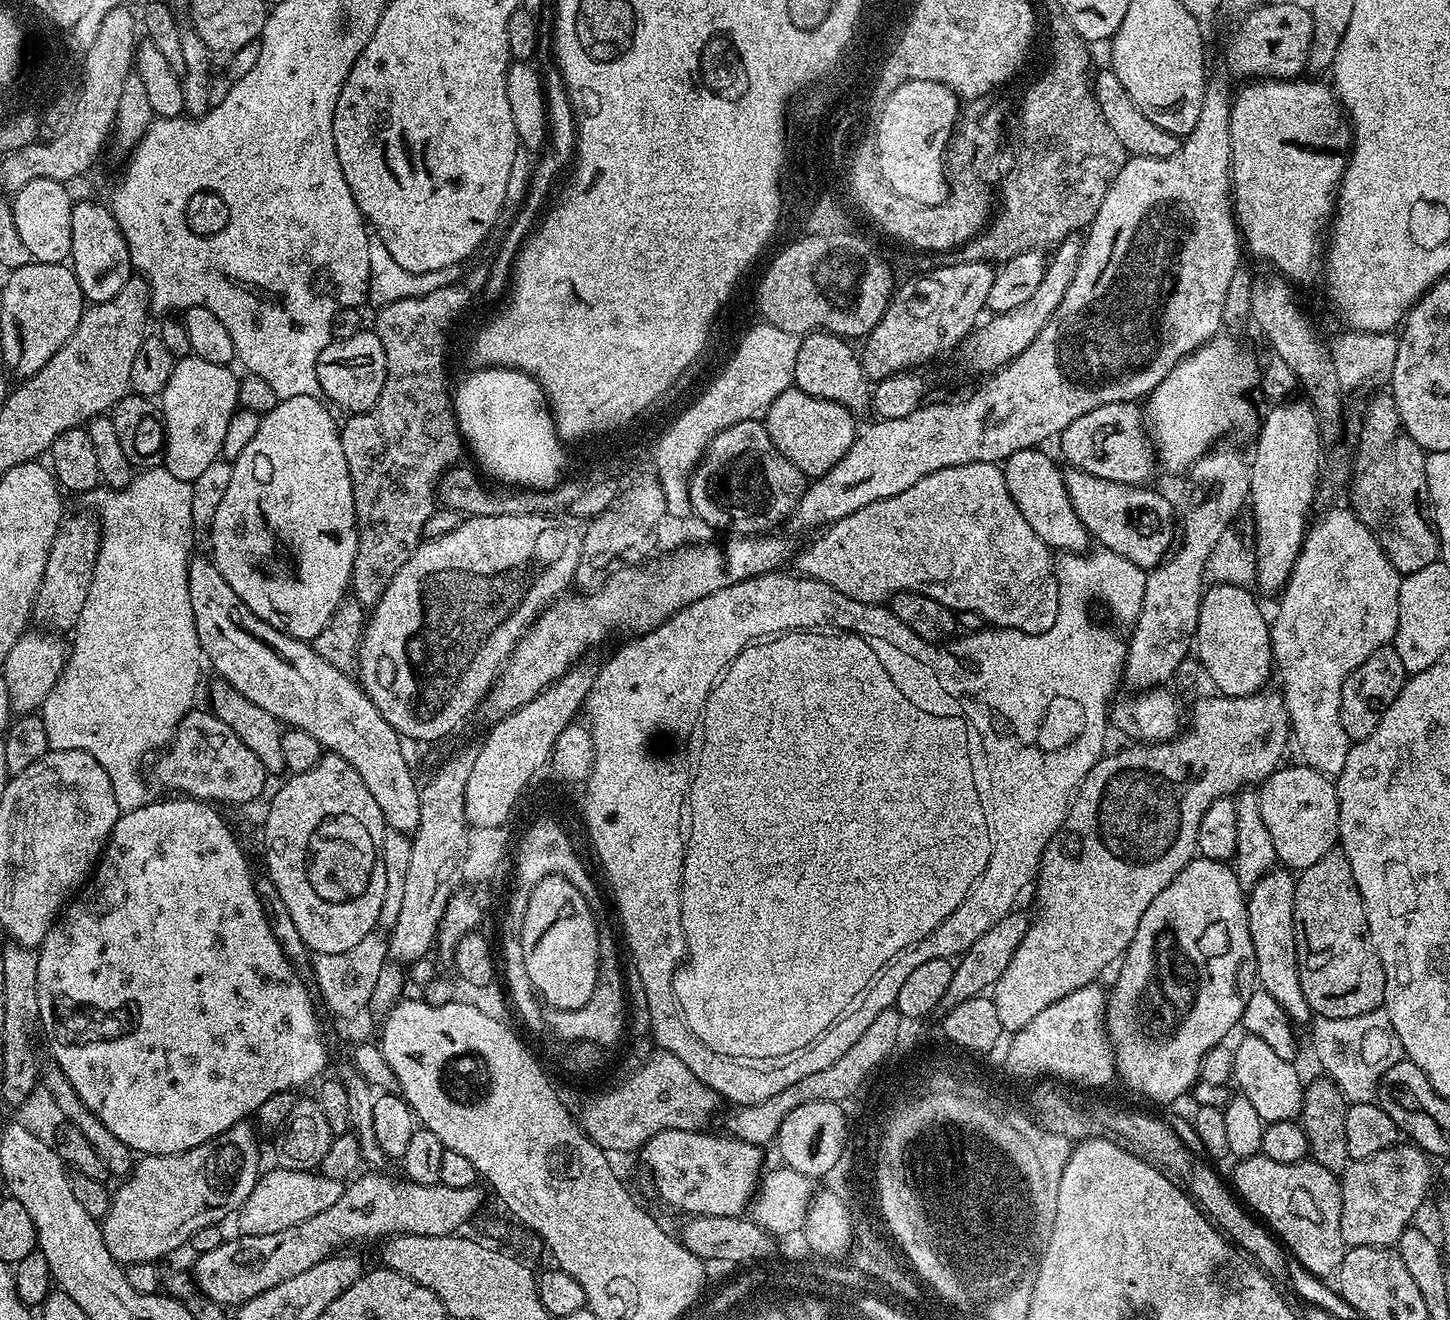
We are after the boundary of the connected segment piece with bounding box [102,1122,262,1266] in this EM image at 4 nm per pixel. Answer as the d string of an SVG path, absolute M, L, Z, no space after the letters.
M241 1122L202 1142L202 1146L194 1146L185 1152L165 1156L141 1155L121 1183L125 1184L112 1192L112 1205L102 1220L106 1250L110 1250L110 1254L121 1266L147 1260L160 1262L163 1256L178 1251L183 1244L185 1247L196 1232L202 1230L202 1226L220 1224L228 1215L231 1217L236 1214L250 1197L256 1181L262 1175L260 1144L256 1141L256 1136L258 1137L257 1129L251 1123Z

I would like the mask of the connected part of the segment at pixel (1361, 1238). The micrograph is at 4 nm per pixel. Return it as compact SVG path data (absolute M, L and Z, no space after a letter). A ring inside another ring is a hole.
M1397 1142L1391 1148L1378 1150L1371 1158L1362 1158L1348 1163L1339 1177L1342 1194L1342 1238L1348 1248L1370 1246L1386 1248L1399 1245L1400 1236L1413 1223L1416 1211L1428 1196L1428 1187L1434 1184L1434 1160L1422 1148L1411 1142Z

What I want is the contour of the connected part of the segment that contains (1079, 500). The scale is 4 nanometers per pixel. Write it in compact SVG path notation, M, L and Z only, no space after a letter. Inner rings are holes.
M1069 467L1064 472L1064 485L1070 494L1074 514L1078 514L1082 526L1086 526L1089 537L1099 547L1109 548L1114 554L1122 554L1122 558L1145 570L1157 568L1173 551L1178 536L1178 520L1175 515L1172 517L1171 502L1162 493L1155 492L1152 486L1110 482L1110 478L1094 478L1094 474L1086 474L1074 467Z

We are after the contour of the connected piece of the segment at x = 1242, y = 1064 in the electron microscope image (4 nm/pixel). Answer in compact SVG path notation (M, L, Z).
M1241 1035L1241 1040L1236 1044L1236 1053L1232 1056L1232 1072L1236 1075L1236 1084L1239 1095L1245 1096L1254 1106L1254 1111L1258 1113L1258 1118L1262 1118L1265 1124L1274 1122L1286 1122L1287 1120L1296 1120L1303 1110L1303 1096L1305 1092L1305 1081L1300 1081L1300 1076L1296 1073L1296 1064L1286 1058L1278 1058L1278 1054L1262 1038L1257 1036Z

